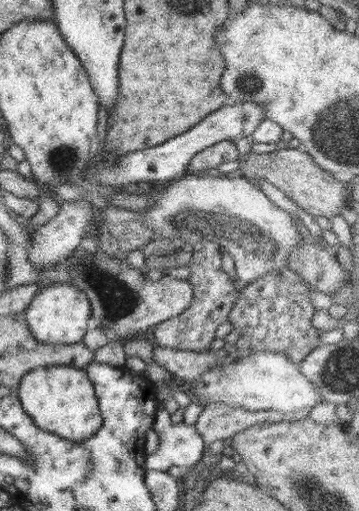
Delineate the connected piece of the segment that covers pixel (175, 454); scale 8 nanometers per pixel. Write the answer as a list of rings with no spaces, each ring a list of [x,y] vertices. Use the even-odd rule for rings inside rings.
[[[162,409],[156,413],[153,429],[160,438],[160,448],[146,455],[145,469],[167,472],[172,465],[193,468],[200,463],[207,447],[194,426],[184,422],[174,425],[171,415]]]

